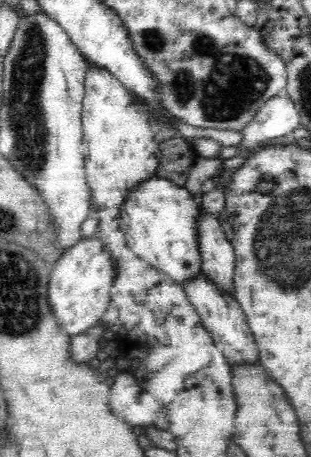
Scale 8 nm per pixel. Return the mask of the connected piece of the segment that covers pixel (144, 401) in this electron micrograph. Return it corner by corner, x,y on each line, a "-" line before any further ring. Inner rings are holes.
117,371
112,376
115,379
108,391
108,408
116,418
131,426
155,425
160,430
168,429
168,416
162,403
142,392
127,372

